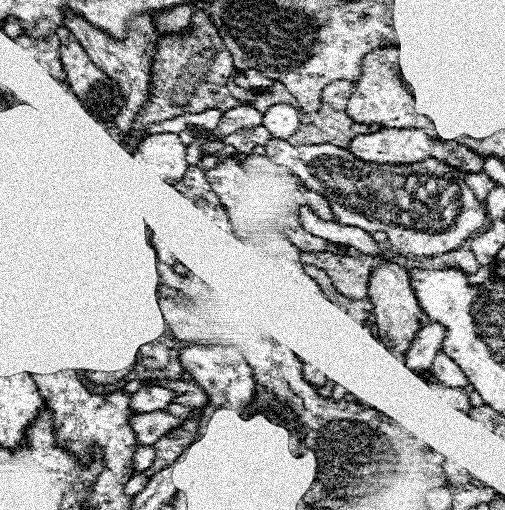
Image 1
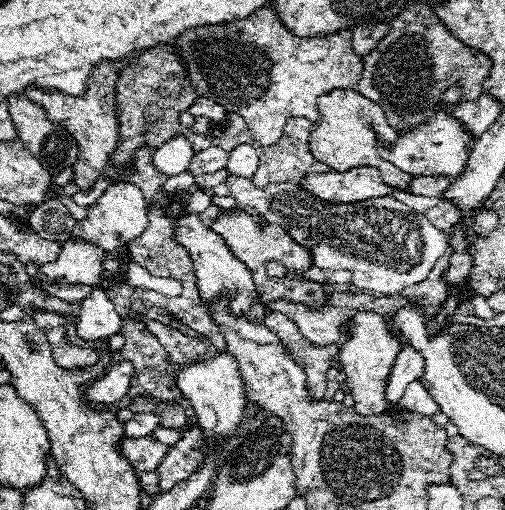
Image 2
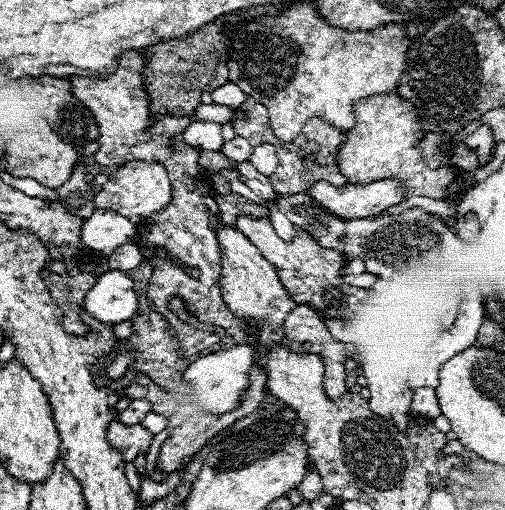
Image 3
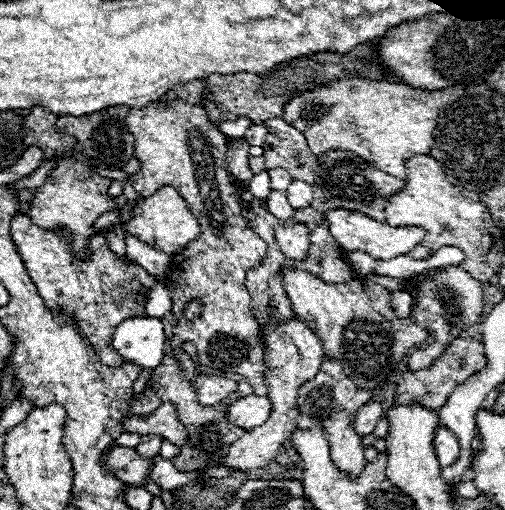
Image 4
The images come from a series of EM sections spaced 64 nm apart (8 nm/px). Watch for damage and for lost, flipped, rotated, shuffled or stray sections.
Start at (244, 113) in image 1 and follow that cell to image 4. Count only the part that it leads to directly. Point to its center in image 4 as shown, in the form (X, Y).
(282, 178)

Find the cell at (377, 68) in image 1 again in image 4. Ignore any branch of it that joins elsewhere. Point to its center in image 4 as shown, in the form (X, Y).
(451, 215)

